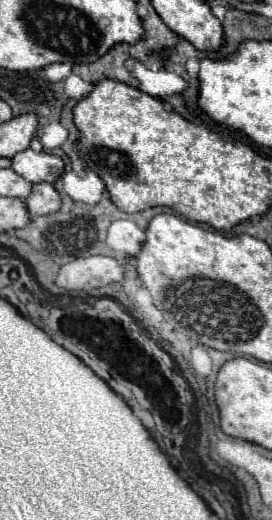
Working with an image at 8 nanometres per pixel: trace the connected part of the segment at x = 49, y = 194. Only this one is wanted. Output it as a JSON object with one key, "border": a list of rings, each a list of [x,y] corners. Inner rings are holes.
{"border":[[[39,183],[33,185],[33,191],[27,199],[27,209],[31,217],[39,215],[51,215],[61,209],[61,195],[51,183]]]}

